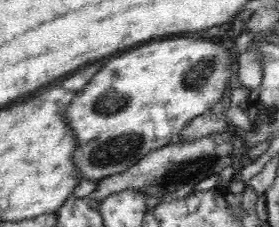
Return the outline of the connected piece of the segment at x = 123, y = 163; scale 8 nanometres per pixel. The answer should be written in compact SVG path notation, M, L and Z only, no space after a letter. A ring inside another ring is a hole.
M187 37L187 39L171 39L171 41L159 41L159 43L149 43L149 45L141 45L141 47L135 47L131 51L125 51L121 55L115 55L113 59L109 59L106 65L101 68L101 71L97 71L91 78L91 80L85 84L83 89L77 93L75 91L75 99L69 101L69 107L65 109L63 117L65 117L65 123L71 127L71 133L77 137L77 145L73 149L73 165L77 169L77 173L81 175L79 181L88 179L89 181L95 181L95 179L103 179L109 177L114 173L121 173L130 167L133 167L142 157L145 157L150 151L154 149L162 148L169 143L178 143L178 133L182 127L186 126L191 119L201 115L213 108L218 103L223 91L225 84L230 82L235 77L235 60L232 59L232 55L236 53L230 53L221 43L209 41L209 37Z

